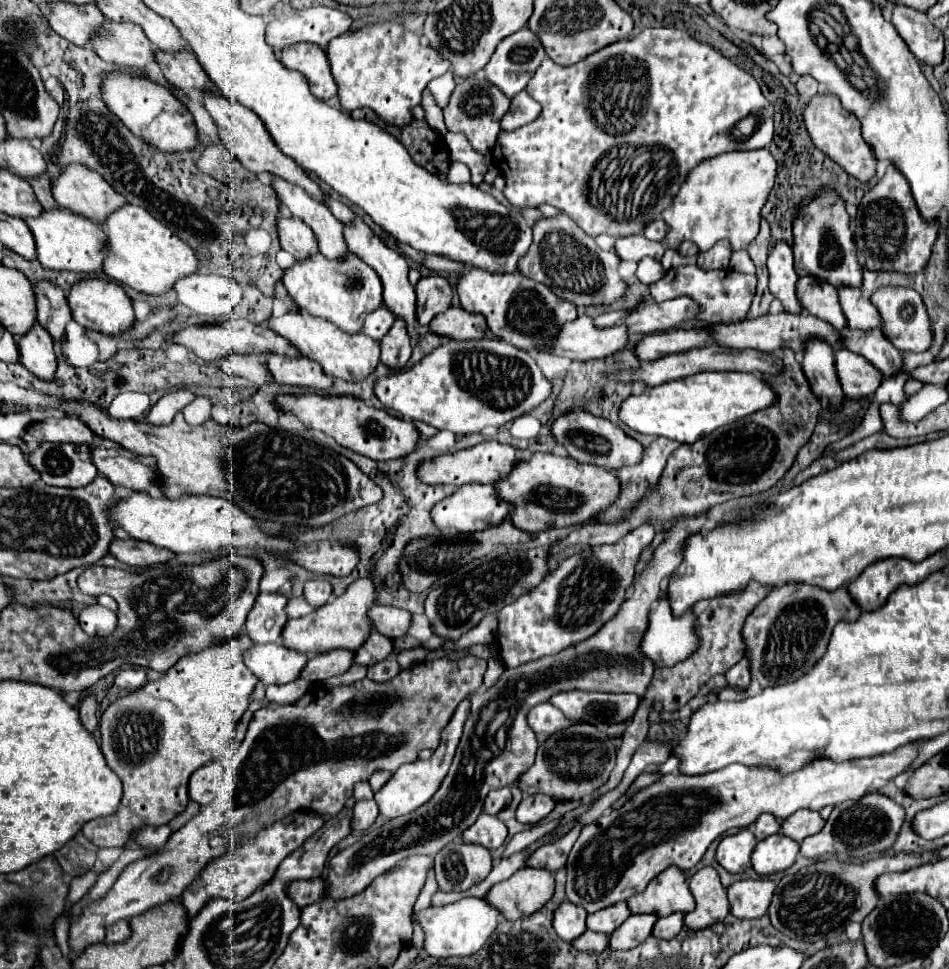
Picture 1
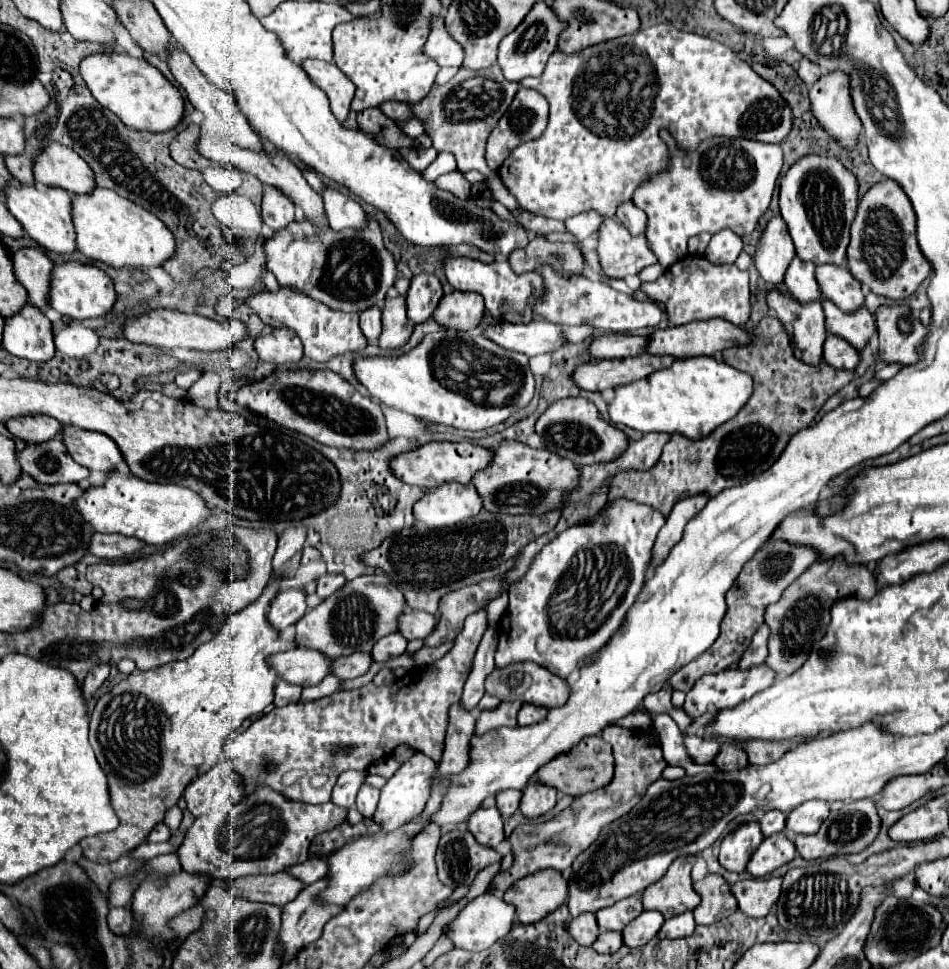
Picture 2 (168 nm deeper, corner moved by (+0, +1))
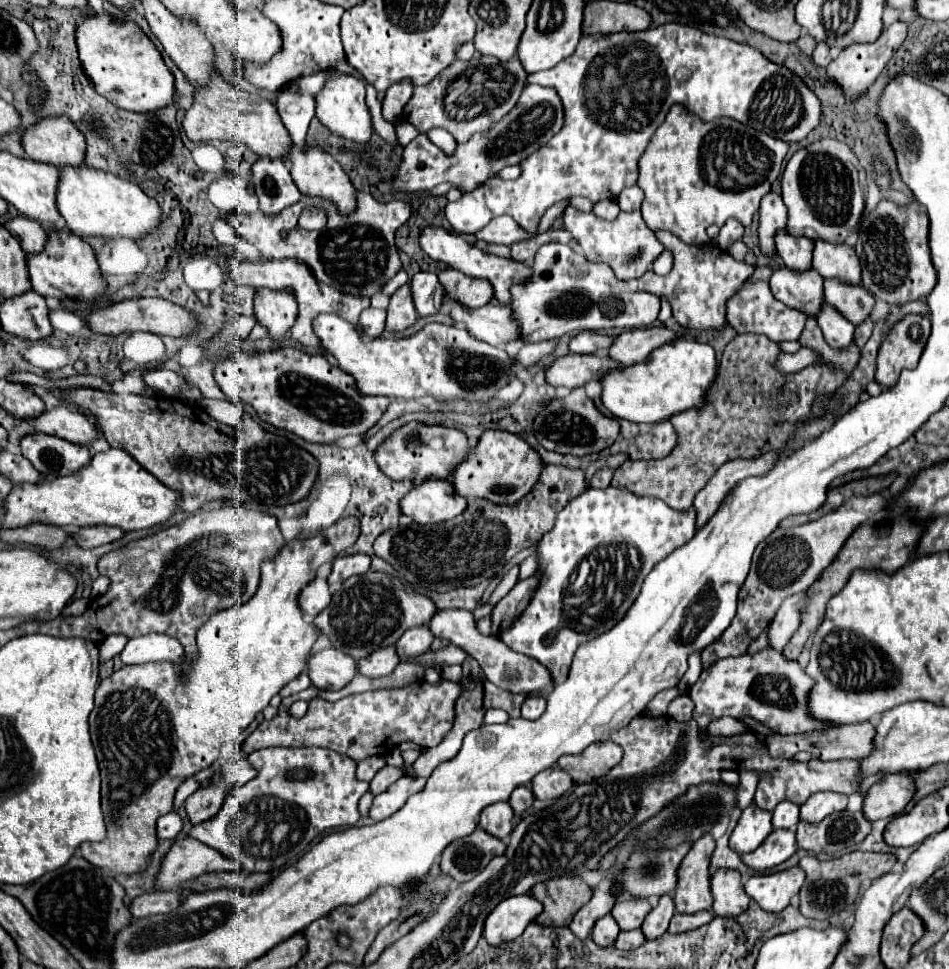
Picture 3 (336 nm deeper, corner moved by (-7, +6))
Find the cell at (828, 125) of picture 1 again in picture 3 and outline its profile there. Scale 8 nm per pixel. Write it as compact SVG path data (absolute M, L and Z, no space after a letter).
M894 22L892 26L884 28L882 34L878 36L876 42L870 44L852 44L848 48L844 48L838 58L834 58L828 64L828 74L838 82L838 86L842 86L846 98L858 98L858 94L864 94L870 86L870 82L874 82L878 78L878 74L884 70L884 66L888 64L888 60L896 54L896 50L902 46L902 42L908 36L908 24L904 22Z

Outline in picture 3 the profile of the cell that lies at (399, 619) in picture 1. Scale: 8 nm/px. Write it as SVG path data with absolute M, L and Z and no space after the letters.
M440 610L432 620L430 620L430 630L434 636L438 638L446 638L452 644L456 644L458 648L466 650L472 658L478 660L480 668L484 670L486 678L500 686L502 690L508 690L512 694L518 692L526 692L526 694L536 694L542 692L544 688L548 690L552 686L552 678L548 674L546 668L542 668L542 664L538 664L534 658L528 658L524 654L518 654L514 650L510 650L500 638L496 636L482 636L476 628L476 620L474 614L468 610Z

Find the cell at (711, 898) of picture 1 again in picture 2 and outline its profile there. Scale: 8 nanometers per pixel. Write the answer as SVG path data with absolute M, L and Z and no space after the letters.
M707 875L703 881L693 883L693 887L701 895L699 907L693 911L697 925L711 925L737 911L737 901L721 875Z

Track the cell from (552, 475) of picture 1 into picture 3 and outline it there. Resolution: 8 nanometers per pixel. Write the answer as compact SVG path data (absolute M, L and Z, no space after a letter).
M486 430L478 444L470 448L468 458L454 466L448 482L464 498L478 496L496 504L516 504L534 488L540 472L542 460L524 438L506 430Z

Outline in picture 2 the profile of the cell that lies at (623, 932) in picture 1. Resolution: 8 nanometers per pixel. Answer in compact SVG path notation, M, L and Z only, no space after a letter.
M643 911L635 921L631 921L621 933L623 933L623 945L627 947L641 947L647 941L651 941L659 927L663 925L663 915L659 911Z

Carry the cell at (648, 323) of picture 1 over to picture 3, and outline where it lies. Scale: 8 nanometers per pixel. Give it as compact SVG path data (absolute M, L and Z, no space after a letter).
M550 242L538 248L532 274L518 284L512 284L510 310L524 344L556 340L562 334L604 330L604 328L646 328L656 322L660 312L660 298L648 292L626 290L614 276L610 266L590 262L566 244Z

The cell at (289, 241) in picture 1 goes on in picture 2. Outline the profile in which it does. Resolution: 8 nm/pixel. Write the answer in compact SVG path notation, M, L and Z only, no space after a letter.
M271 187L263 195L263 213L261 213L261 217L273 231L281 231L283 227L289 227L291 223L297 221L293 203L275 187Z

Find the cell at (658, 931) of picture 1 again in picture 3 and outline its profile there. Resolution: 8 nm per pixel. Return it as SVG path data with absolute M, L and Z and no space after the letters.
M702 910L702 912L696 912L696 914L676 914L670 922L670 928L668 932L670 934L680 934L680 932L690 932L690 930L696 930L704 924L708 924L710 920L714 918L714 914Z

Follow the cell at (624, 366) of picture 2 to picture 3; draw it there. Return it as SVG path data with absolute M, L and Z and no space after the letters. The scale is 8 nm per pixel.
M566 354L556 358L546 368L546 382L550 386L566 386L566 388L578 388L586 384L588 380L598 380L604 376L610 368L620 368L622 364L612 362L608 356L598 354Z

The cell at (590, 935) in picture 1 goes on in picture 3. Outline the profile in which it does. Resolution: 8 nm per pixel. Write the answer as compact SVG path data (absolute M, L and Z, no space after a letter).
M636 928L630 932L620 932L614 946L620 950L634 950L634 948L640 948L644 942L646 942L646 936L642 934L642 930Z

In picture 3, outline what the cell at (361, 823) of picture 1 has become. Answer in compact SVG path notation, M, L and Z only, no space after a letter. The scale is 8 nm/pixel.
M384 766L384 768L376 774L376 778L370 782L370 790L372 790L372 792L374 792L374 796L376 796L376 794L384 792L392 782L396 782L396 780L398 780L398 778L402 778L402 776L404 776L402 768Z

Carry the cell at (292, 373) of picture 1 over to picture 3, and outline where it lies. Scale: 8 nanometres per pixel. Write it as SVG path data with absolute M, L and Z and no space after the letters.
M256 290L254 316L270 330L272 340L280 340L296 322L296 298L290 290Z

